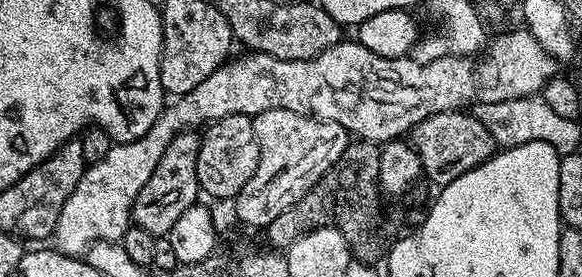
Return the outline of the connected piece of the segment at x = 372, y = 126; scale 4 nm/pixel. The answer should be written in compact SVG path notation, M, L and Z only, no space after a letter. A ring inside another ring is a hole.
M518 27L514 33L501 33L497 38L490 40L487 45L489 54L486 57L482 55L466 55L464 57L438 57L434 56L433 61L412 61L412 56L406 55L404 57L396 57L395 59L387 59L383 55L375 55L371 51L367 51L367 47L363 47L355 39L342 39L337 45L327 47L321 54L315 55L313 58L307 59L277 59L271 56L269 53L261 52L246 52L246 57L234 56L232 59L220 65L216 71L211 75L207 75L207 79L203 79L203 83L199 83L199 87L195 87L190 93L184 93L183 96L176 98L172 103L166 104L165 108L161 110L159 119L155 119L155 123L151 127L151 131L147 131L147 135L143 135L139 139L134 141L123 141L120 143L113 143L110 150L107 151L106 155L99 162L90 164L86 168L83 179L79 179L79 187L75 187L75 191L71 191L71 197L67 199L67 203L64 203L63 209L59 213L59 219L57 228L52 234L52 240L55 242L55 248L58 253L63 253L67 257L77 257L78 255L84 254L85 250L89 246L95 244L96 241L115 241L120 242L121 236L127 232L131 227L131 218L133 216L133 204L135 199L139 195L139 191L143 191L143 186L147 184L147 179L151 179L151 171L155 171L155 167L159 163L159 159L163 159L163 151L167 151L167 143L171 143L171 139L176 133L184 133L186 131L196 130L196 125L204 126L206 123L212 123L223 119L227 115L235 115L236 113L242 113L248 117L258 117L263 111L275 111L276 109L282 109L283 111L295 111L299 115L307 115L308 117L317 117L320 121L334 121L339 123L343 128L348 131L354 138L363 141L373 141L376 143L384 143L386 141L395 140L397 138L404 138L406 134L415 128L419 123L423 123L423 119L427 119L431 115L439 115L443 111L451 111L452 109L458 111L468 110L470 107L476 107L479 104L487 103L498 103L500 100L507 99L519 99L523 96L531 96L533 94L540 94L541 90L545 88L545 84L551 80L552 77L558 76L559 73L559 62L556 57L553 56L549 50L543 48L533 36L529 34L529 30L524 27Z

